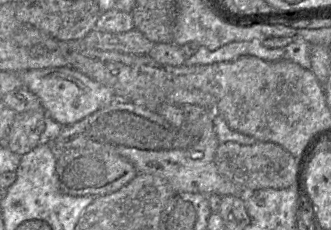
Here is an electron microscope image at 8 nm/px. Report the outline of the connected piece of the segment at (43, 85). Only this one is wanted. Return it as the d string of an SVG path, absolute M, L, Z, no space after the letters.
M70 66L26 70L18 75L23 87L39 98L47 117L62 126L82 120L116 98L110 88Z

